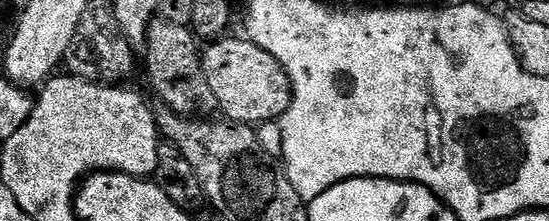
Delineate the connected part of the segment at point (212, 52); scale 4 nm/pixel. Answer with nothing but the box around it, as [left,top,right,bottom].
[202,35,294,126]

